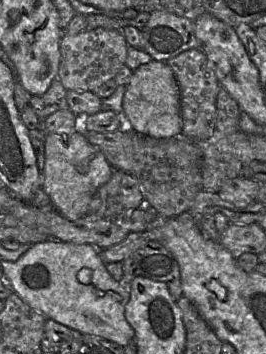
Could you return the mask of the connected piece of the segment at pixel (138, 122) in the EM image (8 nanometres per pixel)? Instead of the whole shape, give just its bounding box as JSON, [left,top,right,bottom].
[122,60,181,139]

